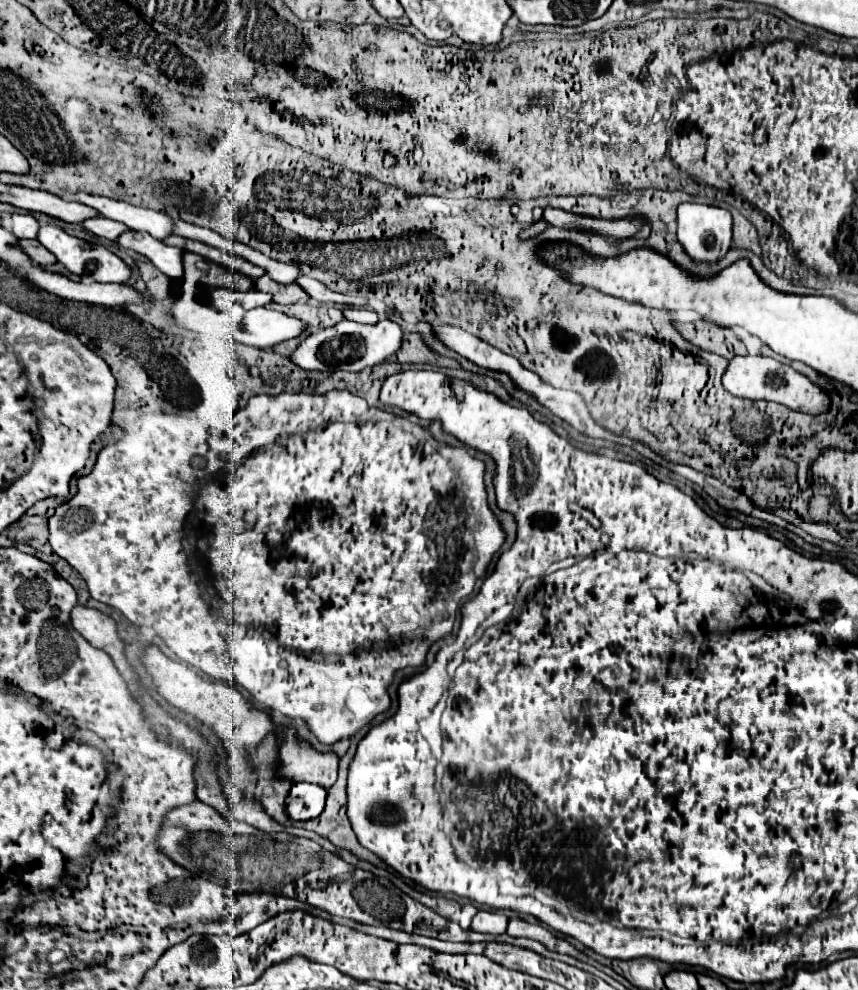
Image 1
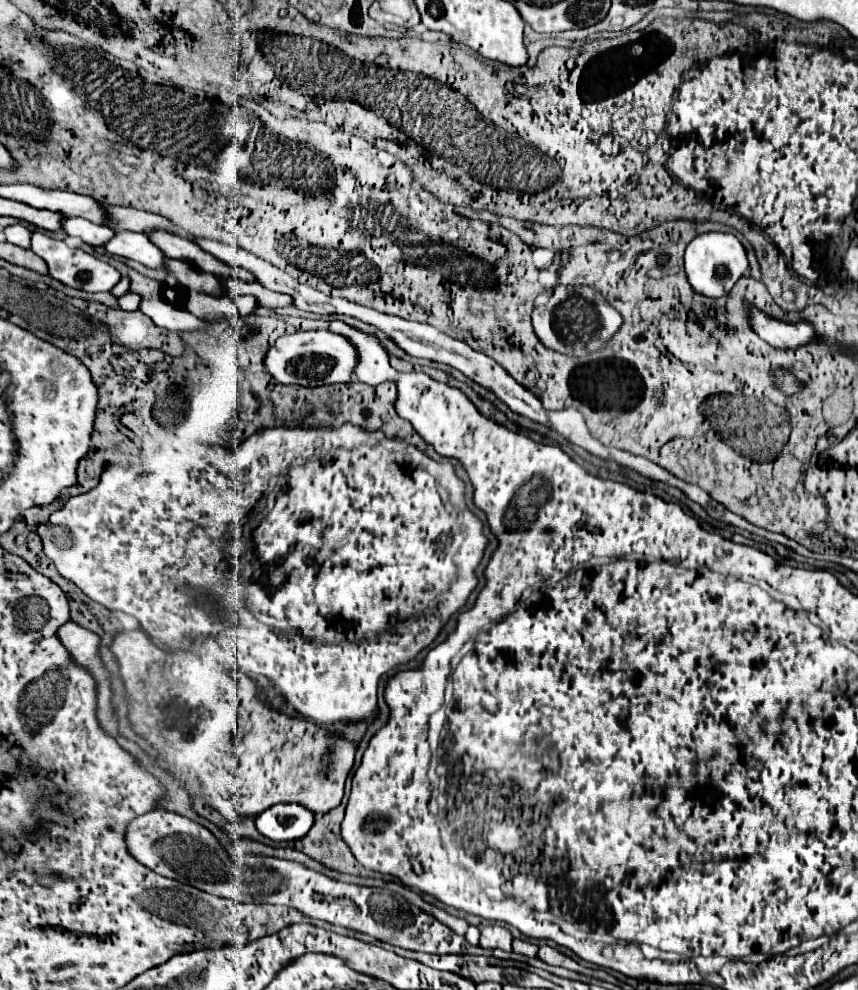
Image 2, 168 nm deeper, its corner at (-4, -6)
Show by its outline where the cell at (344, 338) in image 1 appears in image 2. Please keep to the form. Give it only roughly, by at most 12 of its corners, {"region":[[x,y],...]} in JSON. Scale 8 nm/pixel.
{"region":[[342,334],[282,336],[264,360],[282,384],[350,382],[356,346]]}

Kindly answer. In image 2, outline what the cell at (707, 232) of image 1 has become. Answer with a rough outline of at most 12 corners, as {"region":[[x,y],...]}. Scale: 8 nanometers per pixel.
{"region":[[704,232],[686,246],[696,292],[720,298],[748,260],[732,232]]}

